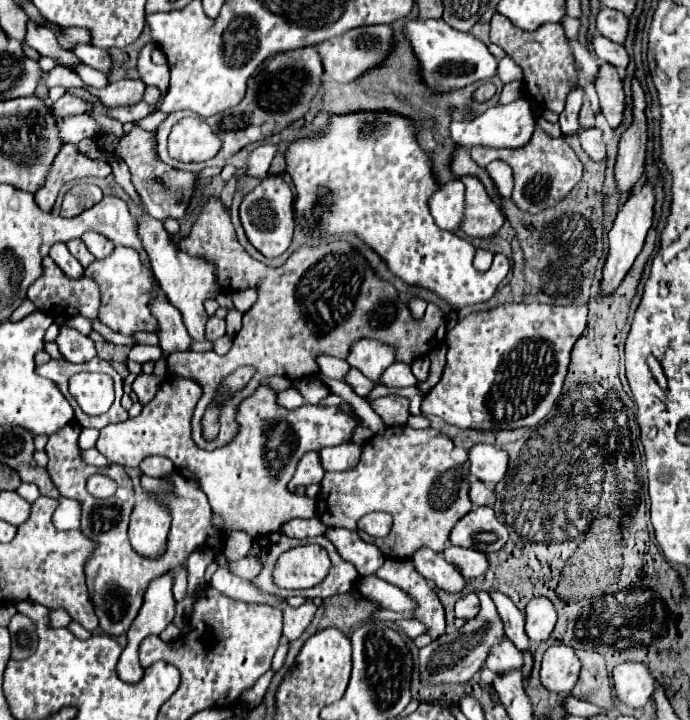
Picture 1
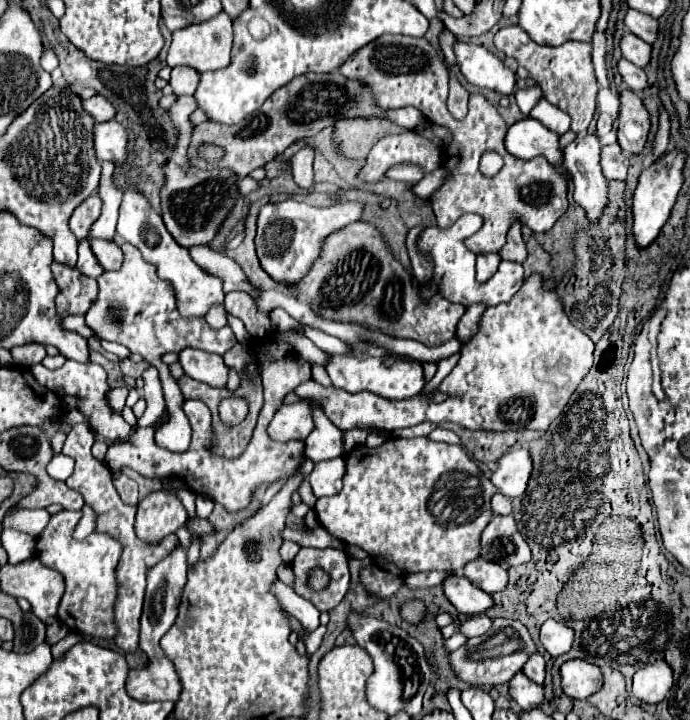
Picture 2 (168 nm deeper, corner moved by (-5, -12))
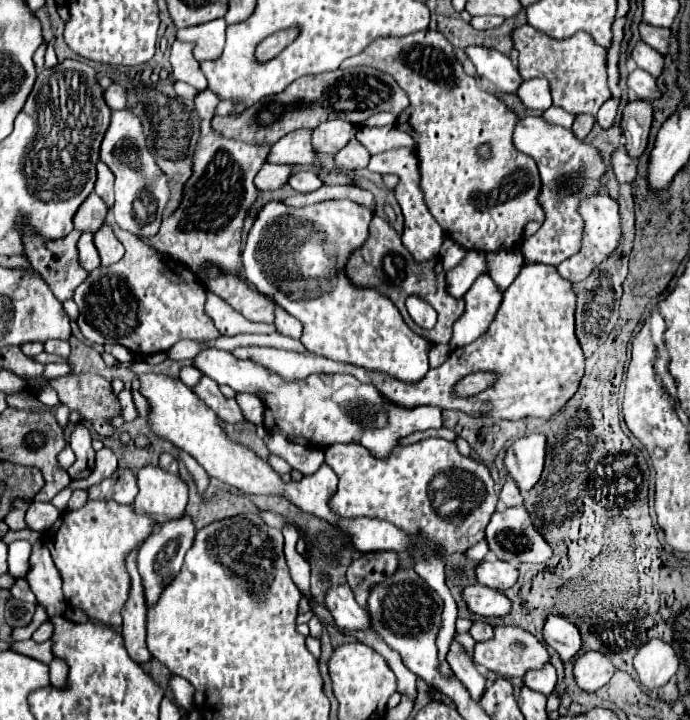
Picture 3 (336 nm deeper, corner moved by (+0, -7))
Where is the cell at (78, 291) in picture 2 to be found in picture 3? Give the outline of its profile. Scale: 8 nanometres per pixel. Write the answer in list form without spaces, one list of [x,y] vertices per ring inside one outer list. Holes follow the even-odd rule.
[[[30,227],[26,229],[26,235],[24,239],[28,239],[24,243],[26,247],[26,257],[30,261],[30,265],[44,277],[44,281],[50,285],[50,291],[54,293],[54,297],[58,301],[68,301],[74,297],[74,291],[76,287],[88,277],[88,273],[80,267],[78,263],[78,251],[76,251],[76,241],[82,233],[80,231],[72,231],[66,239],[60,239],[60,241],[42,241],[40,237],[34,237]]]

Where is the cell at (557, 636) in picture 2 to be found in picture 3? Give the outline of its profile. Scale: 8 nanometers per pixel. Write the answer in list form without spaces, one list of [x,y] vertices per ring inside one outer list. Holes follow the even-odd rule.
[[[558,615],[546,617],[542,637],[544,637],[546,645],[556,649],[556,653],[560,655],[562,661],[568,661],[570,657],[574,657],[582,645],[578,627],[570,621],[566,621],[564,617],[558,617]]]

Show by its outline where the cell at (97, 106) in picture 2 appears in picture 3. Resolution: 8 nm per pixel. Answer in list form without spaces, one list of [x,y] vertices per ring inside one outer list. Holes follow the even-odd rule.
[[[110,85],[106,91],[104,91],[104,99],[106,99],[106,105],[116,111],[116,109],[124,109],[126,107],[126,91],[124,87],[120,85]]]

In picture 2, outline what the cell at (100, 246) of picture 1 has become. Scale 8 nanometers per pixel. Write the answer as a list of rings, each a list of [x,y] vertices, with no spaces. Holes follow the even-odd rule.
[[[93,238],[91,240],[91,248],[93,254],[97,256],[99,264],[105,270],[119,270],[123,264],[123,252],[119,248],[119,244],[115,240],[101,240],[101,238]]]

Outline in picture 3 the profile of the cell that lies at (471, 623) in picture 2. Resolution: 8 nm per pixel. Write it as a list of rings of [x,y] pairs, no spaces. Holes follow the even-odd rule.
[[[474,621],[470,627],[470,635],[474,637],[474,641],[488,641],[492,639],[492,625],[486,621]]]

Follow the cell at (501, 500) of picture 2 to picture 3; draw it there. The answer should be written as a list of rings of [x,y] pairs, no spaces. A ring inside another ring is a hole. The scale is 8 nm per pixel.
[[[512,479],[506,481],[506,485],[502,487],[498,497],[500,497],[500,505],[504,505],[504,507],[522,505],[522,495],[520,495],[520,491],[518,491],[518,487],[516,487],[516,483]]]

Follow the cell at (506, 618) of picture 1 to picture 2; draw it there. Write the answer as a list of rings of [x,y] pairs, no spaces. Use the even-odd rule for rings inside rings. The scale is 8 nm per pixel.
[[[541,654],[531,656],[531,660],[529,660],[529,662],[525,664],[525,668],[523,668],[523,674],[525,674],[529,680],[533,680],[535,684],[543,686],[543,682],[545,682],[545,660],[543,660],[543,656],[541,656]]]

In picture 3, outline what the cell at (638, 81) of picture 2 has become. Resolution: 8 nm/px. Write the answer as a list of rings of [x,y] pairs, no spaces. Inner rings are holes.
[[[634,69],[628,75],[628,87],[638,95],[638,99],[652,101],[652,99],[660,97],[660,91],[656,87],[656,79],[650,73],[642,71],[642,69]]]

